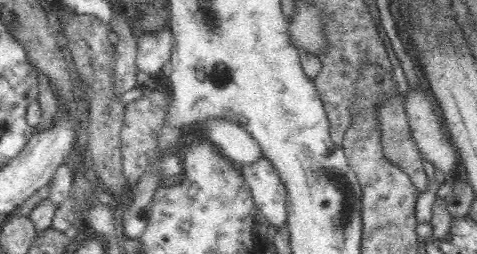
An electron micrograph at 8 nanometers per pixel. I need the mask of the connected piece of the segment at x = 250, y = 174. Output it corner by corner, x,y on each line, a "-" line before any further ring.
261,155
257,163
243,165
239,170
247,182
249,190
251,190
251,196
253,196
253,202
255,202
257,210
262,212
266,221
278,228
285,226
288,219
286,190
274,165
265,156

